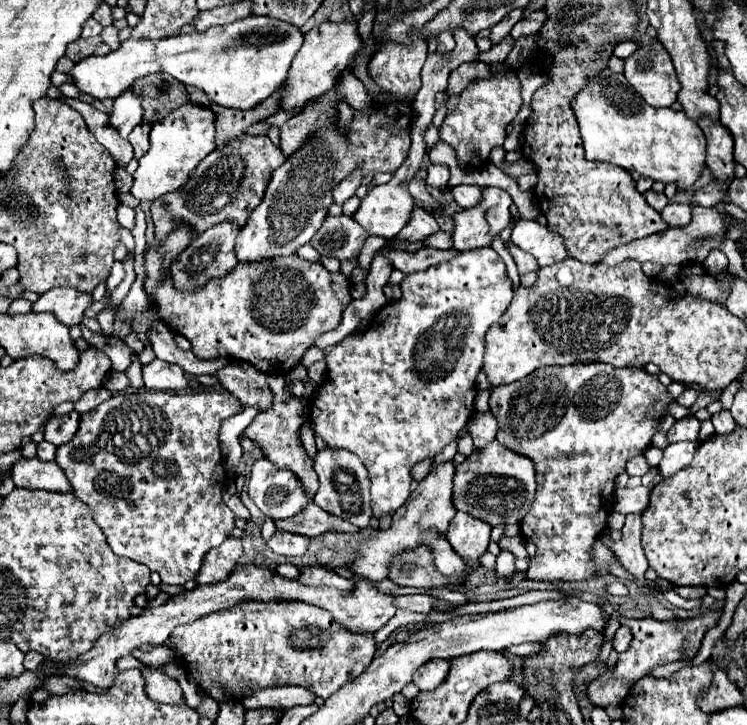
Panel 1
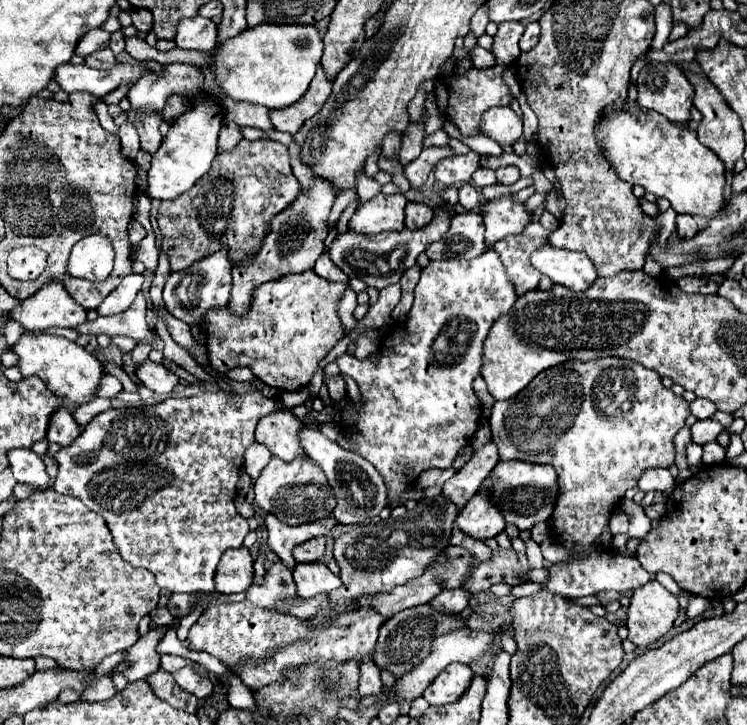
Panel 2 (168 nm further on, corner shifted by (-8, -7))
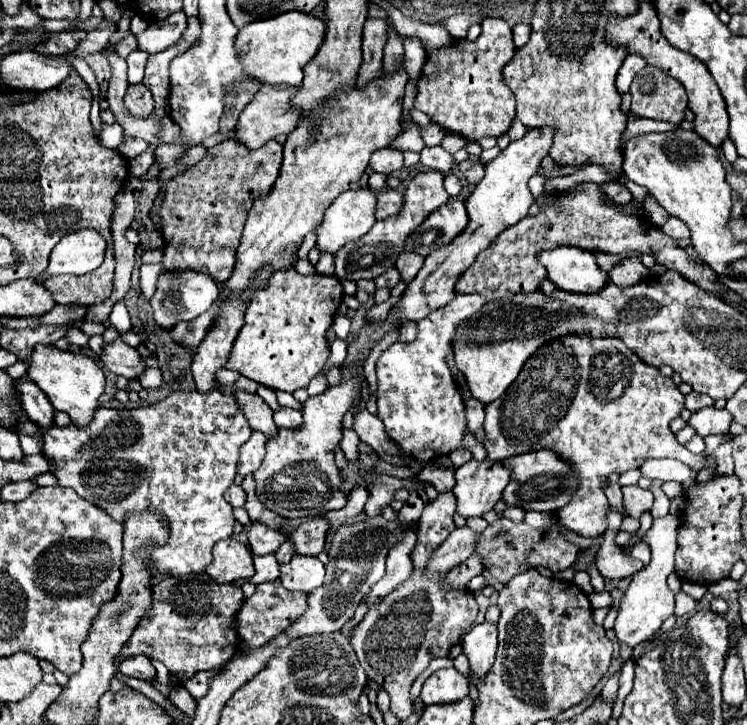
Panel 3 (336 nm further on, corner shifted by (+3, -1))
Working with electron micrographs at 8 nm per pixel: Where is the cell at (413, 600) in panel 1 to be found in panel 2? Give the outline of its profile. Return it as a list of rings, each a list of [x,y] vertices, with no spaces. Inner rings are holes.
[[[442,590],[436,598],[432,598],[428,604],[436,610],[436,612],[448,612],[448,614],[458,614],[468,606],[468,598],[470,594],[460,590]]]

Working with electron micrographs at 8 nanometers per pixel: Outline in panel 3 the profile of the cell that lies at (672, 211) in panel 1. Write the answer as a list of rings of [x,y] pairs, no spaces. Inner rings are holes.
[[[669,218],[667,220],[667,224],[661,228],[667,236],[671,236],[671,238],[675,238],[675,240],[679,240],[679,238],[689,238],[689,226],[685,224],[685,222],[681,222],[679,218]]]

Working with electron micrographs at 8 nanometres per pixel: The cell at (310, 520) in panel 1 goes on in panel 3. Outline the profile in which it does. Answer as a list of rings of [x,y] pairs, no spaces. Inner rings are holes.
[[[253,522],[247,528],[247,538],[257,556],[271,554],[281,546],[281,542],[285,542],[285,536],[279,530],[271,530],[259,522]]]

